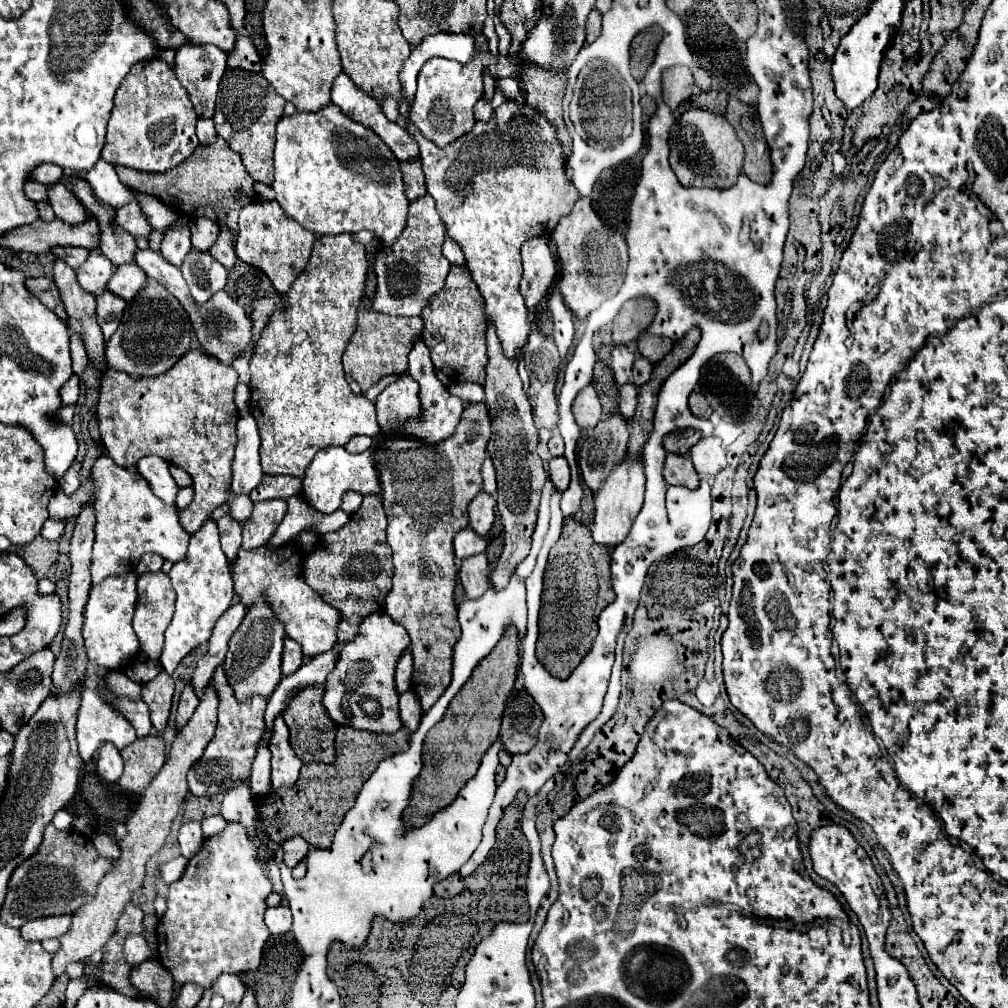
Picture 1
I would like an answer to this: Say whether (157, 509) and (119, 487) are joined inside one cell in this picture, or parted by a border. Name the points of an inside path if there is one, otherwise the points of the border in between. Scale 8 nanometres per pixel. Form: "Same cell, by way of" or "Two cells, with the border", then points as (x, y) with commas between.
Same cell, by way of (151, 500)

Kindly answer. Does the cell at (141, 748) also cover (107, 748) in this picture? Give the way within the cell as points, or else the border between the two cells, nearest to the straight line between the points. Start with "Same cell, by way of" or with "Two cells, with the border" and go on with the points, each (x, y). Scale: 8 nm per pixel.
Two cells, with the border (117, 782), (119, 781), (119, 778), (122, 776), (124, 768), (121, 750)

